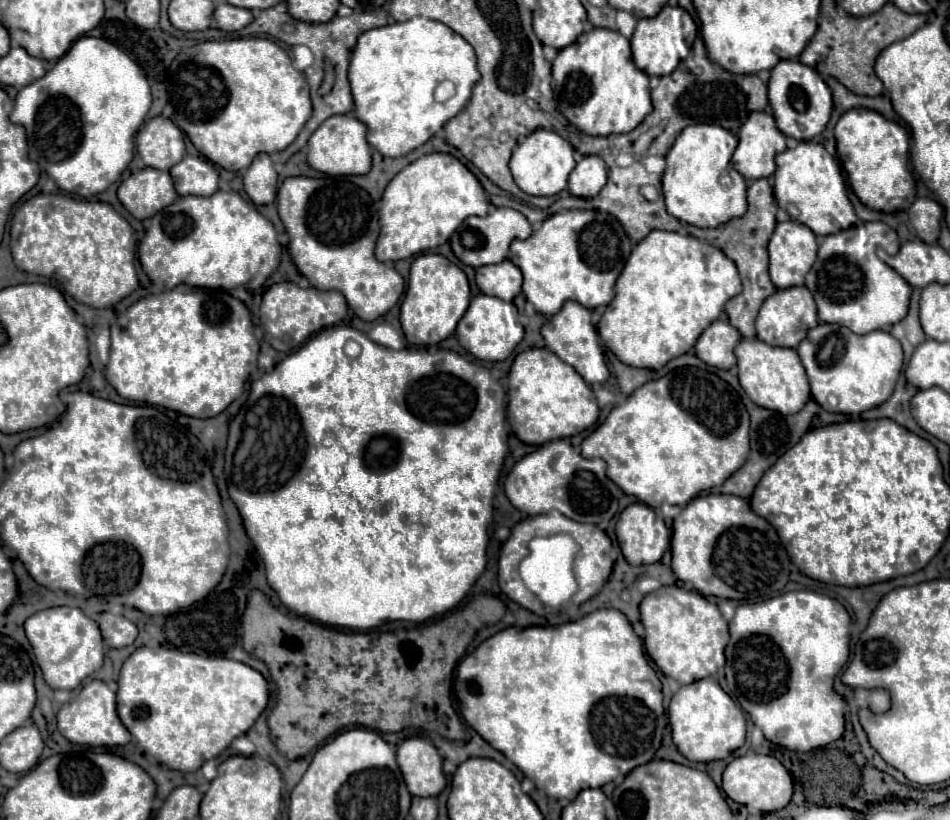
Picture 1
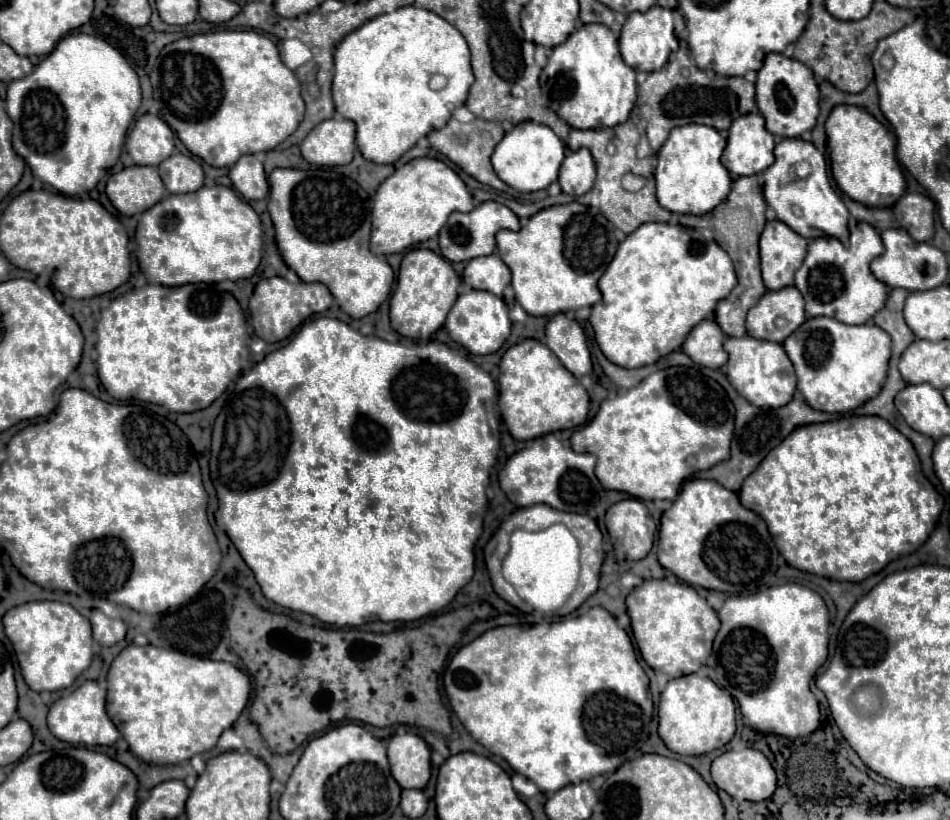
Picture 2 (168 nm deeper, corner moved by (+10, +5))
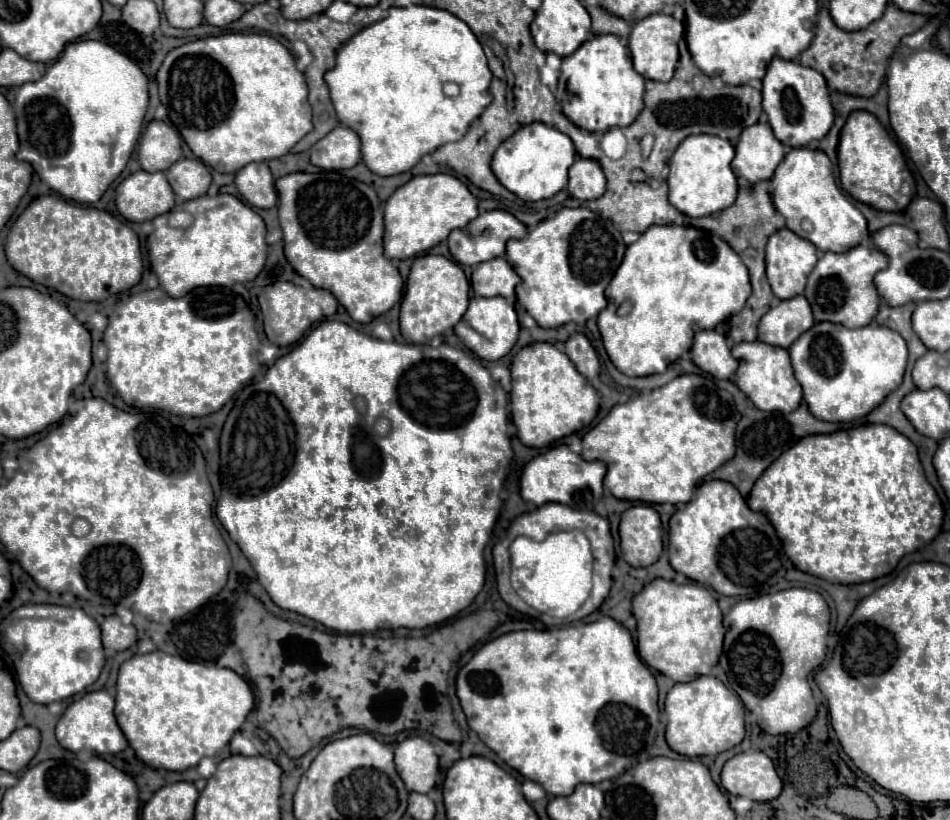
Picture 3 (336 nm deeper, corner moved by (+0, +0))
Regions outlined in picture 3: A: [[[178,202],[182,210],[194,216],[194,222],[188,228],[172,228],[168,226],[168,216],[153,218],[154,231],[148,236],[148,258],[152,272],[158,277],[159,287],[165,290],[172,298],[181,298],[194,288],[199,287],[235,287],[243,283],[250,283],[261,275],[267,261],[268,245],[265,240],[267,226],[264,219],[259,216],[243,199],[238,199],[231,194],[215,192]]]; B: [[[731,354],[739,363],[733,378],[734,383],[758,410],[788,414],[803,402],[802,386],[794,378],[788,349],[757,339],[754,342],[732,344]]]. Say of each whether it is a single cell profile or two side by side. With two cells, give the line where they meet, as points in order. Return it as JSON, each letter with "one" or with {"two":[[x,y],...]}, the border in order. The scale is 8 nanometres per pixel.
{"A":"one","B":"one"}

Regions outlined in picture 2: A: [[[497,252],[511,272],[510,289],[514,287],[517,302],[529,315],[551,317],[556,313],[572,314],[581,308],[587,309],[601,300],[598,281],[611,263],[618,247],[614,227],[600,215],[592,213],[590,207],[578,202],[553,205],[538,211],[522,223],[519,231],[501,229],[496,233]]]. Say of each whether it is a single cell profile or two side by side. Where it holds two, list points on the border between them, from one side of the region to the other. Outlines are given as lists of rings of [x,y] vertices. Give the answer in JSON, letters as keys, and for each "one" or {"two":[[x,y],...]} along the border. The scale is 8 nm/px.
{"A":"one"}

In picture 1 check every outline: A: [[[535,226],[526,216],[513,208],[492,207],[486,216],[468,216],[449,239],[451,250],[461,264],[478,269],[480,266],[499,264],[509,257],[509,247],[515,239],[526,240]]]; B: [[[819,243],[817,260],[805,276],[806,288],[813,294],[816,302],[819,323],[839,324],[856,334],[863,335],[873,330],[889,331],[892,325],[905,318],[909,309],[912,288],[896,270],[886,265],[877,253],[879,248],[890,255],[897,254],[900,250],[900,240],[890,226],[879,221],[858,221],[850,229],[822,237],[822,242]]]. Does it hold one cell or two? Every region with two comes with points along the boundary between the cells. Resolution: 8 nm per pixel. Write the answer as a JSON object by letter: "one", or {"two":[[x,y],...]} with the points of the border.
{"A":"one","B":"one"}

